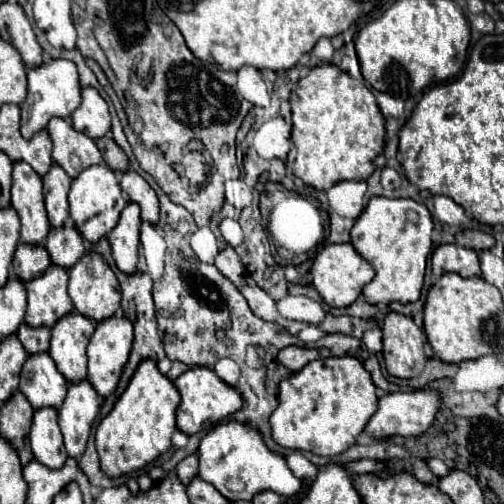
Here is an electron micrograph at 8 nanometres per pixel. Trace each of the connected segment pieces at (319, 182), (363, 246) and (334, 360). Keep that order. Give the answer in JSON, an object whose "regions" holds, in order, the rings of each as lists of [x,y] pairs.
{"regions":[[[[332,64],[314,66],[314,68],[310,68],[310,72],[308,72],[304,78],[300,78],[298,86],[296,86],[295,91],[291,94],[290,106],[292,126],[294,126],[294,128],[292,128],[292,142],[294,146],[289,151],[285,161],[288,175],[298,176],[304,184],[314,186],[316,190],[328,190],[330,186],[334,186],[334,184],[340,182],[340,180],[366,180],[366,178],[374,172],[374,168],[376,168],[376,166],[374,166],[374,158],[376,158],[376,156],[382,152],[382,148],[384,148],[384,134],[386,134],[386,130],[384,130],[384,116],[382,116],[382,112],[380,112],[380,108],[378,108],[378,104],[376,104],[376,98],[374,98],[374,94],[368,90],[368,87],[366,87],[366,84],[362,80],[354,80],[350,74],[342,72],[340,68],[336,68],[336,66],[332,66]]],[[[370,198],[368,206],[352,228],[352,246],[356,252],[370,262],[376,276],[364,286],[364,298],[370,304],[390,302],[416,302],[420,298],[424,270],[428,256],[433,250],[432,236],[434,223],[428,208],[408,198]]],[[[344,354],[314,360],[280,382],[278,408],[270,416],[272,438],[284,448],[334,456],[356,442],[376,408],[376,386],[358,358]]]]}

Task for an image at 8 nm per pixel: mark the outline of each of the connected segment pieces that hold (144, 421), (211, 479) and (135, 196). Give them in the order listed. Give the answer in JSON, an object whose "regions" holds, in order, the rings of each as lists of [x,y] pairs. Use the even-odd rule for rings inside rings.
{"regions":[[[[150,358],[140,360],[138,368],[134,370],[126,390],[116,400],[114,408],[108,416],[104,416],[96,428],[96,450],[100,456],[102,470],[116,478],[120,474],[128,474],[134,470],[144,468],[156,456],[164,454],[170,448],[170,436],[176,428],[176,406],[180,394],[174,382],[160,374],[156,362]]],[[[228,422],[228,424],[220,424],[220,426],[212,428],[202,438],[196,454],[198,454],[198,460],[200,460],[198,476],[202,480],[206,480],[208,484],[212,484],[228,500],[252,500],[252,496],[256,492],[262,492],[262,490],[272,490],[280,496],[292,496],[302,486],[302,482],[286,466],[284,458],[266,448],[260,432],[250,428],[250,426],[238,424],[238,422]],[[230,478],[240,478],[246,484],[246,488],[242,492],[228,490],[226,482]]],[[[128,170],[120,178],[120,186],[124,194],[142,208],[142,220],[156,224],[158,222],[158,198],[150,184],[134,170]]]]}

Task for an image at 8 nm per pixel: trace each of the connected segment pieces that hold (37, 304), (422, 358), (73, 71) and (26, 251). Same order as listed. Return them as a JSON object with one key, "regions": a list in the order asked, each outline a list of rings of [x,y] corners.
{"regions":[[[[50,264],[42,276],[32,278],[26,284],[28,290],[28,310],[26,322],[30,326],[48,326],[52,328],[54,322],[66,312],[72,312],[72,300],[66,292],[68,286],[68,270],[56,264]]],[[[390,312],[384,320],[384,362],[388,374],[396,378],[414,378],[426,364],[424,332],[410,316]]],[[[52,58],[42,62],[40,66],[28,68],[28,96],[20,104],[22,110],[22,126],[20,132],[24,138],[30,138],[34,132],[46,128],[52,116],[70,116],[74,108],[80,104],[80,82],[78,82],[78,68],[72,60],[66,58]]],[[[18,244],[12,260],[12,272],[20,280],[30,280],[34,272],[42,272],[50,264],[50,254],[40,244]]]]}

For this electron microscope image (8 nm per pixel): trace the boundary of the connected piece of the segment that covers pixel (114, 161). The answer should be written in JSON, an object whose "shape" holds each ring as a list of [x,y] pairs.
{"shape":[[[98,138],[96,140],[96,146],[98,150],[102,152],[104,156],[104,162],[114,170],[114,172],[124,172],[128,168],[128,156],[124,154],[124,150],[112,140],[112,138]]]}

